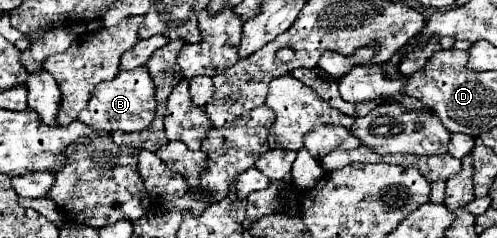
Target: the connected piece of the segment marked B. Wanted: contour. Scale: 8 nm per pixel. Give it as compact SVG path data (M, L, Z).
M138 66L134 70L118 72L118 78L110 82L98 84L94 94L88 102L88 108L80 112L84 124L92 126L94 130L122 130L122 132L140 132L150 126L156 114L156 86L154 78L150 76L146 66Z

